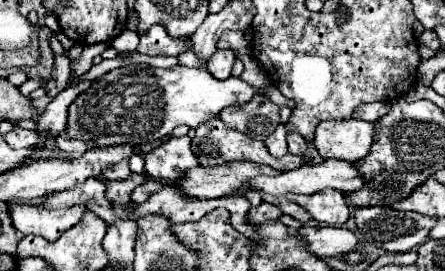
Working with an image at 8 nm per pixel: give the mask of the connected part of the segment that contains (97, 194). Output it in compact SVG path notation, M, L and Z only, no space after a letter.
M88 178L80 186L74 186L74 188L64 190L64 192L50 194L46 204L42 204L42 206L48 206L48 208L72 208L72 206L78 206L78 204L82 204L88 210L92 210L94 214L98 214L106 224L116 222L114 208L106 198L106 186L98 178Z

